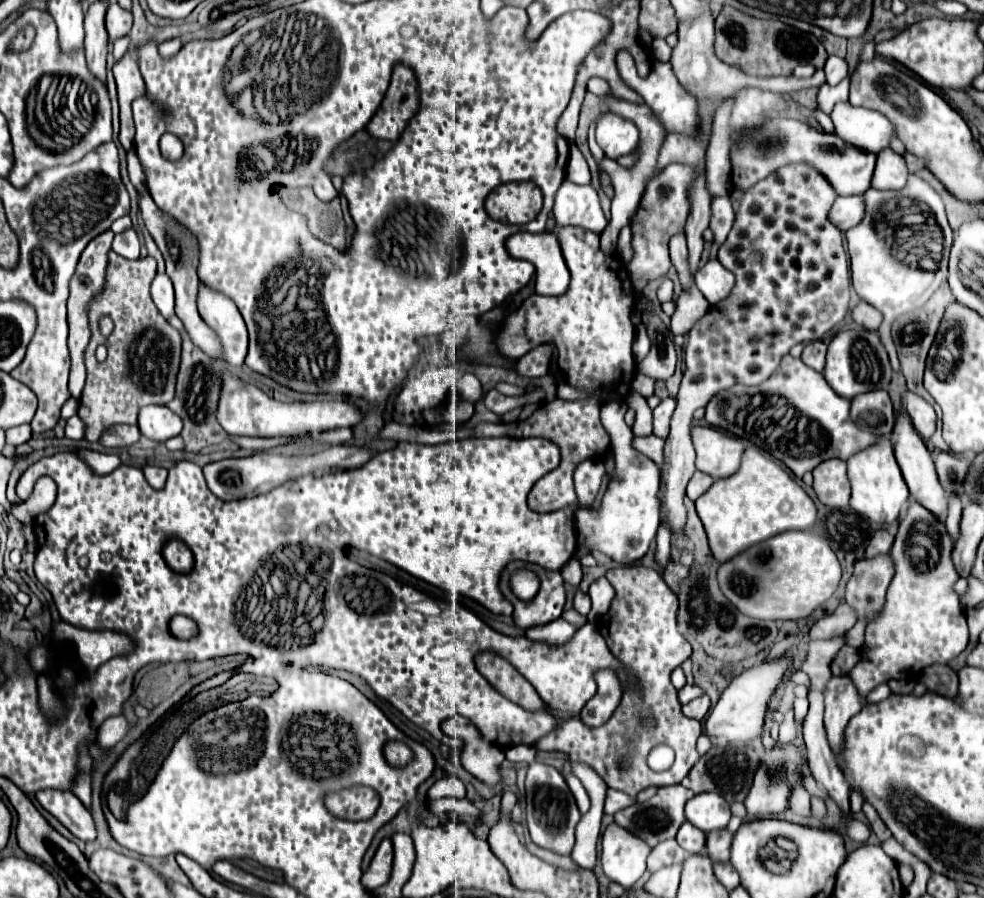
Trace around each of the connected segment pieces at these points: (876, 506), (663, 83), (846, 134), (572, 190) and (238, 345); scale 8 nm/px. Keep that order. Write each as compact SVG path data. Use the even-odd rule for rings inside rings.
M880 437L876 445L870 449L862 449L856 455L848 459L848 477L852 485L852 497L850 497L850 507L872 519L874 523L894 523L900 515L902 505L908 501L908 487L906 481L898 469L892 441L890 437Z
M620 51L616 55L616 65L618 65L618 73L624 79L624 83L628 87L632 87L636 93L642 95L646 105L652 107L652 111L658 115L658 119L662 121L662 125L666 127L668 133L682 133L682 135L694 135L696 133L698 121L700 121L698 111L694 111L694 107L684 107L684 91L678 91L678 79L674 77L674 71L672 71L670 63L654 61L654 67L652 67L652 71L650 71L650 75L646 79L636 75L632 55L628 51Z
M850 103L834 105L830 119L838 137L872 153L880 153L884 147L888 147L890 137L896 135L894 127L882 113L864 107L852 107Z
M568 179L560 185L556 193L554 219L560 227L580 225L594 233L602 233L602 229L608 225L600 209L596 189L592 185L576 185Z
M200 283L196 303L200 317L218 333L226 361L232 367L242 367L248 353L248 331L234 301Z

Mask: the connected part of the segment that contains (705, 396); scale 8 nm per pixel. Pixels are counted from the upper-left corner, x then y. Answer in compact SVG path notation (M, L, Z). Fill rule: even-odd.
M804 163L786 165L778 169L770 177L750 187L742 197L740 209L736 213L738 221L734 221L728 239L718 251L718 261L736 275L736 285L730 297L726 297L718 305L712 305L710 311L688 333L686 353L684 353L686 371L676 397L678 407L672 417L670 435L666 439L666 461L662 461L660 465L660 491L658 491L660 517L664 523L668 523L670 533L676 535L674 543L678 551L686 549L686 533L684 533L686 507L682 499L686 495L686 483L696 471L694 467L696 453L690 439L694 411L698 407L704 407L718 391L728 389L736 383L760 385L776 371L780 359L790 351L792 345L820 339L848 313L848 299L850 299L848 257L842 247L842 231L828 221L828 211L836 197L838 195L834 193L832 185L820 173L816 173L812 167Z

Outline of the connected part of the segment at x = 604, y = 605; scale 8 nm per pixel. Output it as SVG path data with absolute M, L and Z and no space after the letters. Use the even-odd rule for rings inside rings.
M600 577L596 579L590 589L588 589L588 595L592 599L592 611L590 611L590 617L598 617L598 615L604 615L610 607L610 601L614 599L614 589L612 585L608 583L606 577Z

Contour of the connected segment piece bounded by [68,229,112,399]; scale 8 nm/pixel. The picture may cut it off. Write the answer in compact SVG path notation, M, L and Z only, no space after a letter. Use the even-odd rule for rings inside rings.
M108 229L106 233L100 233L90 241L90 245L82 251L82 257L76 265L74 277L70 279L70 297L68 297L68 325L70 325L70 337L68 337L68 347L70 347L70 395L74 399L80 397L80 391L86 381L86 366L84 363L84 349L88 347L90 341L90 329L88 329L88 317L86 317L86 305L94 297L94 291L98 293L104 285L104 273L106 273L106 263L108 263L108 251L112 245L112 231Z

